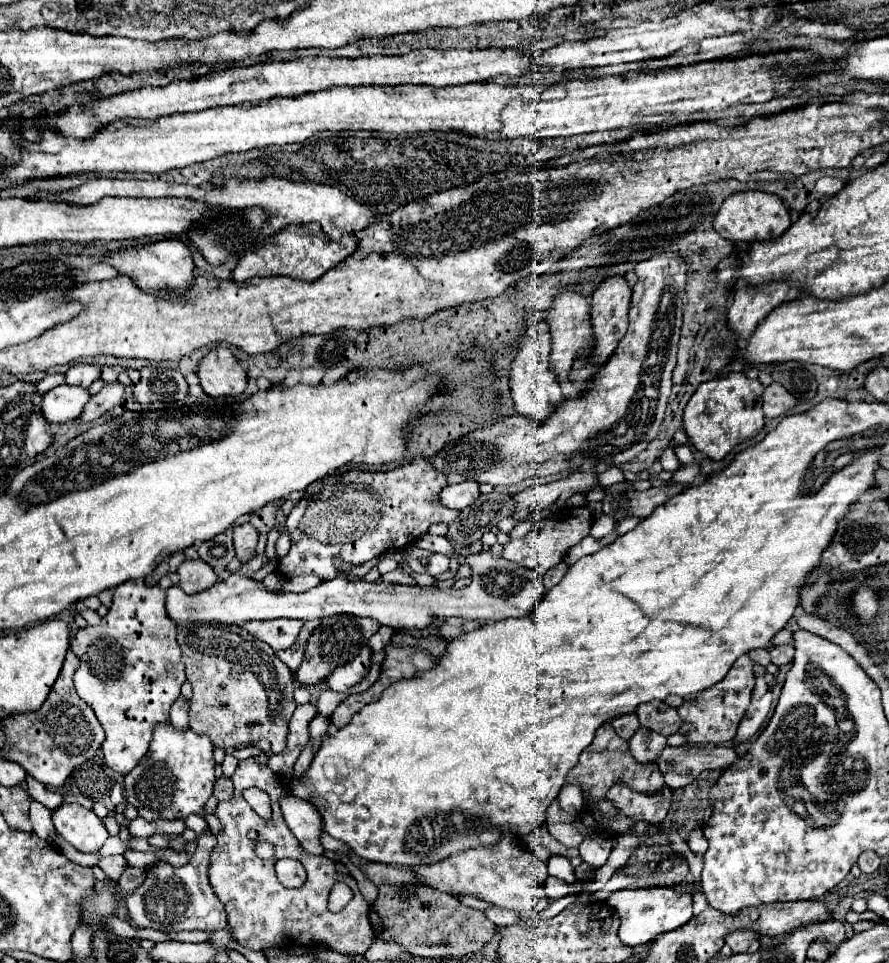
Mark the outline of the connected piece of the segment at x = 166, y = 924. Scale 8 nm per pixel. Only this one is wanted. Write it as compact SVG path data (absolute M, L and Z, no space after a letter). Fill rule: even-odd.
M207 829L203 835L199 835L199 845L189 863L183 867L169 867L167 861L161 861L159 865L151 867L147 871L145 881L131 893L125 893L117 885L117 897L125 901L129 909L129 917L137 927L149 927L149 929L159 929L165 933L179 933L187 929L225 929L227 925L227 915L213 893L209 879L207 879L207 869L209 869L209 855L213 847L217 845L217 837Z

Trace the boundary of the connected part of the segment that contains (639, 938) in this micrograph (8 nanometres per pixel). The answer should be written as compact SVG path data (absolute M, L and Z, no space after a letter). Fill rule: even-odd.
M671 887L617 891L607 901L621 915L621 927L619 927L621 941L631 947L647 945L647 943L655 941L657 935L673 931L673 929L685 925L693 917L691 897L687 893L679 893L677 889L671 889Z

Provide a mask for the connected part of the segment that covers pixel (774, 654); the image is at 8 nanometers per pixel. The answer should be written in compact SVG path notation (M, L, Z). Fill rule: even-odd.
M779 645L779 647L771 647L771 649L769 649L769 655L771 655L773 665L777 665L777 667L787 665L787 663L793 661L793 645Z

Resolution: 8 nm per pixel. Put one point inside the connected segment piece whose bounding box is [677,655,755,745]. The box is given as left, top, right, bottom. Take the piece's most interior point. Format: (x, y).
(715, 719)

